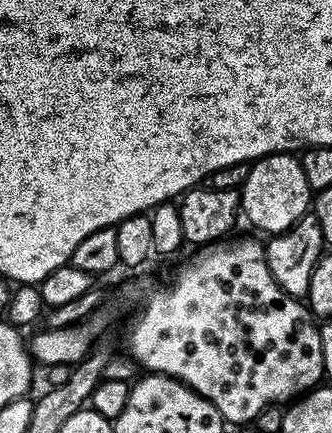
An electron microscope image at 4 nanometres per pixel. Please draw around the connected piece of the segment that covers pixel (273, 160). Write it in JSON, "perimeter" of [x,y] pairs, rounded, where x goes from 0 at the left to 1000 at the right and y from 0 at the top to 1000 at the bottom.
{"perimeter":[[[886,353],[801,356],[756,376],[756,395],[726,432],[726,494],[804,545],[867,531],[898,503],[928,492],[943,467],[943,420]]]}

